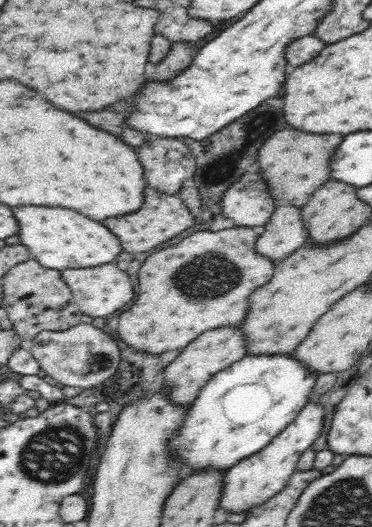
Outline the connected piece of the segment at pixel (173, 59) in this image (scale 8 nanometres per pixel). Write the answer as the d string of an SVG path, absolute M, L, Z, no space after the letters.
M176 42L172 44L167 58L153 66L149 64L149 70L147 70L147 76L155 82L169 82L173 80L175 76L181 76L185 70L191 68L191 63L193 62L193 57L197 50L193 48L193 44L186 42Z

